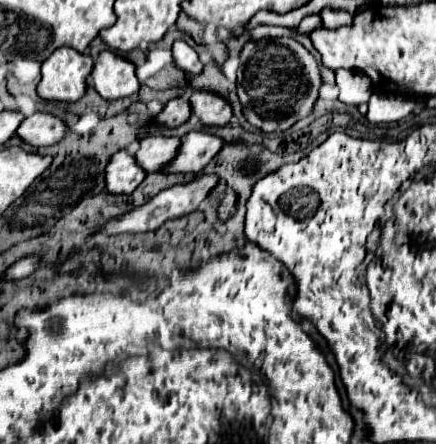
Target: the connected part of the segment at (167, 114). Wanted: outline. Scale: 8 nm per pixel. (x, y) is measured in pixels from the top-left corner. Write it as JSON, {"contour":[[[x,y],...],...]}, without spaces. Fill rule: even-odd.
{"contour":[[[175,97],[175,99],[171,99],[171,101],[163,107],[163,111],[161,111],[157,117],[153,117],[151,121],[153,121],[153,125],[157,125],[157,127],[171,127],[171,129],[175,129],[175,127],[183,125],[183,123],[189,119],[189,115],[191,115],[189,103],[187,103],[185,99],[181,99],[181,97]]]}

